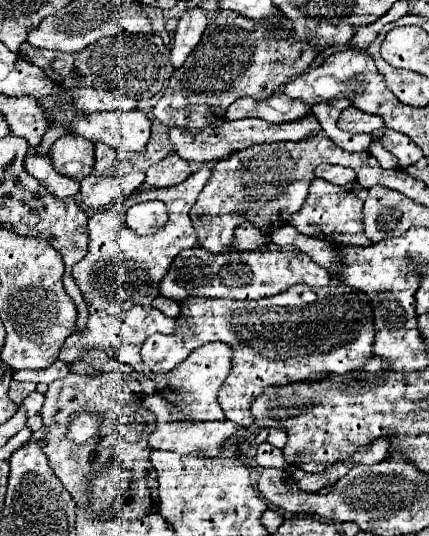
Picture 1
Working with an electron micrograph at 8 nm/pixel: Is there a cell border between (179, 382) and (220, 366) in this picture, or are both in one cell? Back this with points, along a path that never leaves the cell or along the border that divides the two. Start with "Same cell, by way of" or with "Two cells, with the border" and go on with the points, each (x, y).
Same cell, by way of (219, 367)

